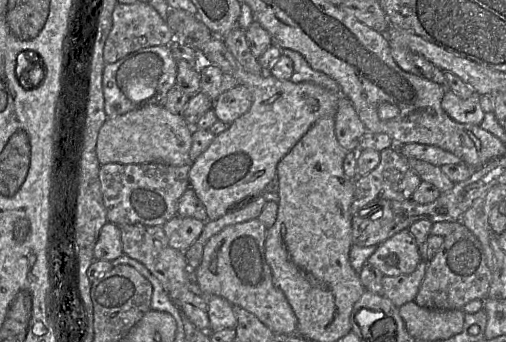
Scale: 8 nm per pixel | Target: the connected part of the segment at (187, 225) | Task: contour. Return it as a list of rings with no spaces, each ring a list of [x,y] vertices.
[[[176,215],[163,225],[169,245],[177,250],[187,250],[201,235],[205,222]]]

